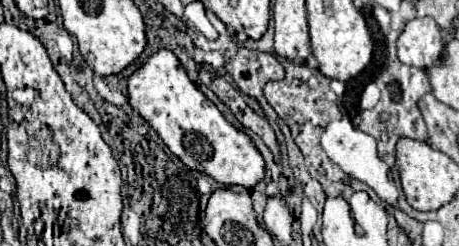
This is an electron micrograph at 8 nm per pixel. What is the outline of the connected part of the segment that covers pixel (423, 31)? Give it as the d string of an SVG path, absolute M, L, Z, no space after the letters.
M431 17L411 19L397 37L397 57L405 65L429 69L443 55L441 29Z

